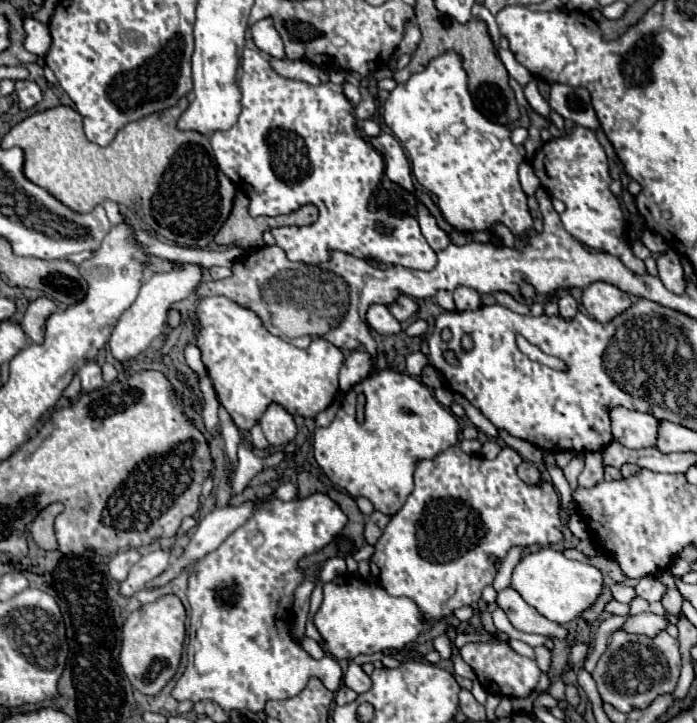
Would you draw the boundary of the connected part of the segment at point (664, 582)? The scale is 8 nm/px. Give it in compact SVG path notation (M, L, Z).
M658 574L658 576L648 576L640 578L636 584L636 594L644 598L646 602L656 602L662 598L666 588L674 588L674 580L668 574Z

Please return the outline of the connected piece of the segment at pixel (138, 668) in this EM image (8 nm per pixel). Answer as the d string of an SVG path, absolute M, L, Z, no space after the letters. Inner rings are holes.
M166 594L142 606L138 612L132 612L122 624L120 666L128 676L130 684L142 694L158 694L166 686L166 682L176 674L186 636L184 622L186 612L180 598L174 594Z

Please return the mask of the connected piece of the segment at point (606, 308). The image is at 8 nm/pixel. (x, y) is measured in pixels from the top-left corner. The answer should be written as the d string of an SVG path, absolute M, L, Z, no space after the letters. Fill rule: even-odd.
M590 284L582 294L582 304L592 318L608 322L630 308L630 296L612 284Z

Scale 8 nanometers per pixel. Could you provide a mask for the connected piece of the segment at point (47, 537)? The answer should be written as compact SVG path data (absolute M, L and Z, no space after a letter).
M54 502L38 512L34 522L30 524L30 532L34 542L44 550L56 550L56 536L54 536L54 518L62 512L62 504Z

